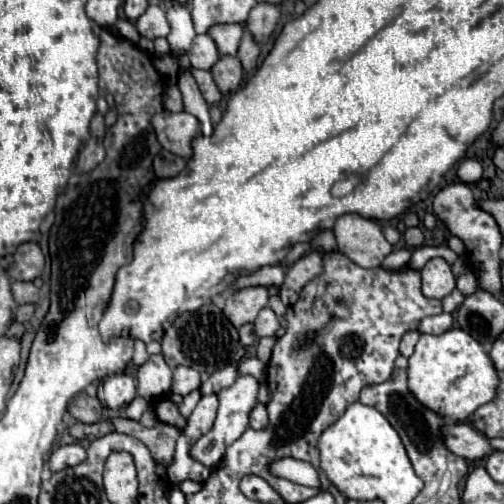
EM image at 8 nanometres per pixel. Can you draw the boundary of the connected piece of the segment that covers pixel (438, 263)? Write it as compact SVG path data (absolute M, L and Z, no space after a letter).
M433 258L425 264L421 270L421 292L427 298L437 298L441 300L455 288L455 276L451 272L451 266L443 258Z

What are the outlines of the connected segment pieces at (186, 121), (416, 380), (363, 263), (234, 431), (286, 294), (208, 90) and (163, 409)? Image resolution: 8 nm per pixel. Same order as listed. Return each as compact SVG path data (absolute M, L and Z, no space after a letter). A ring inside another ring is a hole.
M159 112L153 116L153 128L157 132L159 144L181 156L189 158L193 154L191 140L199 134L199 120L187 112Z
M451 328L445 334L439 336L431 336L431 334L421 334L413 354L409 356L409 392L429 410L433 410L435 414L439 414L445 422L453 424L453 422L463 422L467 416L471 416L481 404L489 402L495 398L495 388L499 384L497 380L497 372L495 366L491 362L491 358L483 352L483 346L471 338L467 332L463 332L461 328Z
M355 214L341 216L333 226L333 234L337 250L361 268L381 266L383 258L393 250L373 220Z
M239 376L239 380L235 380L235 384L231 388L225 388L223 392L219 392L219 412L217 412L217 420L213 424L213 428L203 434L199 440L195 440L191 444L191 458L205 464L205 466L213 466L223 458L223 452L229 444L233 444L249 426L249 412L251 408L257 404L257 392L259 392L259 382L253 376Z
M319 250L315 252L309 252L305 256L301 256L287 272L285 276L285 282L279 290L279 296L281 296L281 302L285 306L291 306L295 304L295 300L299 298L303 286L313 280L315 276L319 276L323 272L323 254Z
M191 68L191 74L193 74L193 78L195 78L195 82L197 82L203 98L207 100L207 104L217 104L217 102L221 100L221 92L219 92L219 88L217 88L215 82L213 82L211 72L207 72L207 70L197 70L197 68L193 70L193 68Z
M167 396L155 400L155 402L153 402L153 410L155 410L155 416L157 416L161 422L171 424L171 426L177 426L179 430L183 430L185 424L187 424L187 418L183 418L183 416L179 414L177 404L173 404Z

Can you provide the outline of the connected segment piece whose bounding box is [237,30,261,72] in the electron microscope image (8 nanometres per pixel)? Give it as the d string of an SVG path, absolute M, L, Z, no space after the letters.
M245 30L245 34L243 34L243 40L241 40L241 44L239 44L239 52L237 52L237 58L241 60L241 64L243 64L243 68L245 68L245 72L251 72L251 70L255 70L255 66L257 66L257 60L259 60L259 46L255 44L255 40L253 40L253 36Z

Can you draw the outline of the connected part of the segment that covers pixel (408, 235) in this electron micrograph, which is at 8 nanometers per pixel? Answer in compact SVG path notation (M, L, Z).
M407 228L405 230L405 244L409 248L417 248L423 244L423 232L419 228Z

